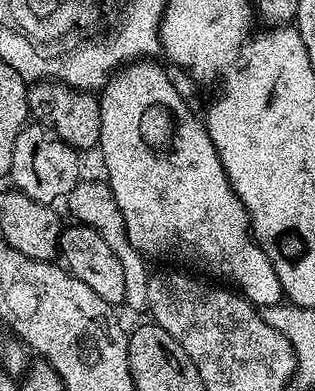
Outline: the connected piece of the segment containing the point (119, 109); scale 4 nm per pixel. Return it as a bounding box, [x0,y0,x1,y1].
[98,57,284,308]

